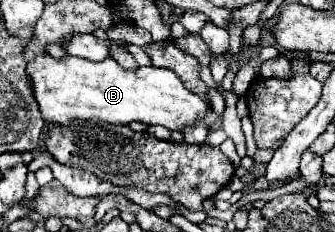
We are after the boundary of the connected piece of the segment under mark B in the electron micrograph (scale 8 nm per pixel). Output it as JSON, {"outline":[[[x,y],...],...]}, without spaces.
{"outline":[[[44,54],[28,62],[26,72],[32,80],[42,118],[62,126],[70,126],[76,120],[100,120],[108,124],[142,122],[160,124],[172,132],[184,132],[186,128],[194,128],[198,122],[204,122],[206,130],[212,132],[212,126],[222,120],[222,114],[214,112],[212,106],[198,94],[184,88],[182,80],[178,80],[174,72],[156,66],[122,70],[112,58],[102,62],[90,62],[74,56],[54,60],[50,54]]]}

